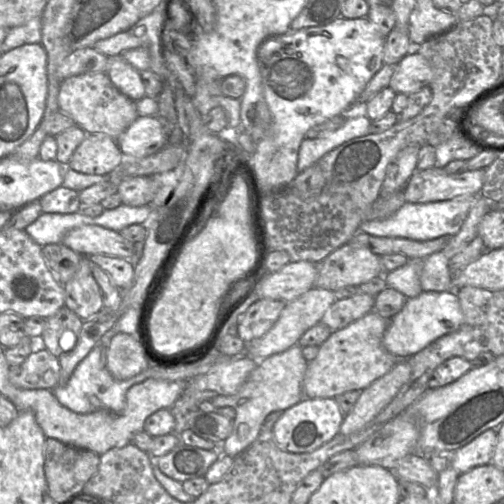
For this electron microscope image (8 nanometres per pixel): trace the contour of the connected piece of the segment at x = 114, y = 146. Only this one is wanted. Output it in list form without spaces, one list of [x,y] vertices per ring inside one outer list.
[[[89,133],[74,151],[67,167],[79,173],[109,175],[124,162],[117,142],[104,133]]]

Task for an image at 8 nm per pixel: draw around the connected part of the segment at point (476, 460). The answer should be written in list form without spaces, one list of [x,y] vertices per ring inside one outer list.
[[[488,429],[450,454],[450,465],[459,474],[464,474],[475,467],[489,464],[496,444],[497,429]]]

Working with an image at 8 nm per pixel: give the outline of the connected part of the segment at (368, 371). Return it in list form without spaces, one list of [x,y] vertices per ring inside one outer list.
[[[371,311],[365,316],[363,316],[362,318],[350,323],[348,326],[332,332],[329,338],[319,347],[319,352],[316,358],[308,363],[308,367],[306,369],[306,373],[305,373],[304,381],[303,381],[304,398],[335,398],[351,390],[363,391],[365,388],[370,386],[373,382],[375,382],[377,379],[387,374],[398,363],[399,360],[405,360],[405,359],[398,359],[396,356],[388,352],[383,347],[382,338],[388,325],[389,325],[388,319],[380,316],[375,311]]]

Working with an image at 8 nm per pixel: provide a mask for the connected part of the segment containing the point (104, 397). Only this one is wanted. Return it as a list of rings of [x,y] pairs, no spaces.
[[[97,344],[88,355],[77,365],[69,380],[56,386],[52,391],[58,402],[69,410],[88,414],[96,411],[121,412],[125,407],[126,393],[130,387],[149,378],[148,368],[127,380],[114,379],[105,367],[105,349]]]

